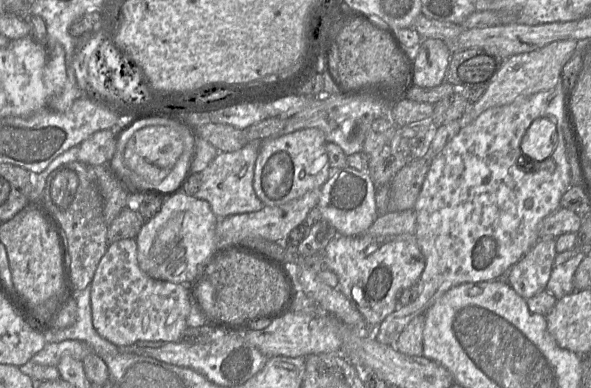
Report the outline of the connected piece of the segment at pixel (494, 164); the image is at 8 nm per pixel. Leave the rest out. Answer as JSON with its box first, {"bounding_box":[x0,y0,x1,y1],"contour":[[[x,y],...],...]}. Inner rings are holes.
{"bounding_box":[375,81,573,345],"contour":[[[562,81],[550,90],[520,98],[510,104],[487,109],[466,123],[430,164],[414,205],[416,242],[425,258],[421,291],[412,303],[399,306],[375,329],[375,339],[386,345],[395,344],[407,324],[431,307],[450,288],[463,284],[505,279],[509,269],[539,240],[539,222],[560,207],[564,193],[571,186],[570,164],[566,153],[565,125],[568,99],[573,85],[564,88]],[[541,117],[552,120],[558,133],[553,153],[543,161],[524,157],[521,141],[531,123]]]}

